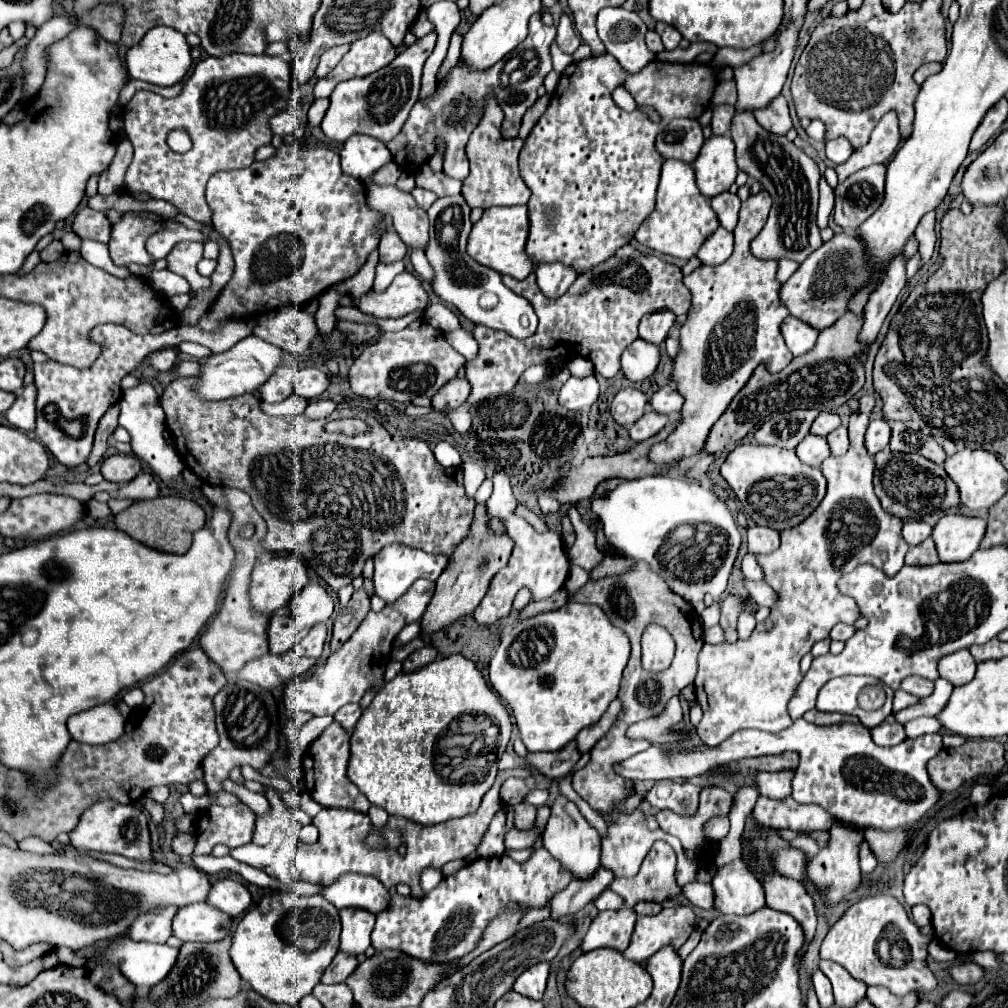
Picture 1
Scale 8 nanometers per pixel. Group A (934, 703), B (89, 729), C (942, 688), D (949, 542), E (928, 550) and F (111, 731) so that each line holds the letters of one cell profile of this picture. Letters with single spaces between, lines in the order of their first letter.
A C
B F
D
E

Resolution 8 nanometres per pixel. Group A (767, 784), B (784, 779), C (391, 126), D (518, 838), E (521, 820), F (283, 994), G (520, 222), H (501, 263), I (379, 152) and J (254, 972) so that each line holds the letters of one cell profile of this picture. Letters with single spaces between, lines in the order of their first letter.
A B
C
D
E
F J
G H
I

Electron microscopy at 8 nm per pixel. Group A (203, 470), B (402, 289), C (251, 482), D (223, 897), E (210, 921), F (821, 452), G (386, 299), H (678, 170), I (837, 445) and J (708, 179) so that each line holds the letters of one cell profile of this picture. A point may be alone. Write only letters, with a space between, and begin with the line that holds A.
A C
B G
D
E
F
H
I
J

